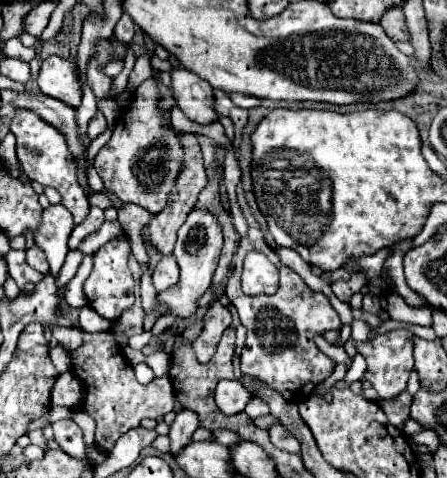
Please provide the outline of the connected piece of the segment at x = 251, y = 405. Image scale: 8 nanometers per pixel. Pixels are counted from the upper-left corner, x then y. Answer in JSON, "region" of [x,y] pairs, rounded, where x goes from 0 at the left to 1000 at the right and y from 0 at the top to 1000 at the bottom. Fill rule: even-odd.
{"region":[[[564,833],[564,837],[550,845],[550,858],[546,858],[546,862],[550,862],[559,874],[582,874],[582,870],[604,866],[600,854],[591,849],[591,841],[577,837],[577,833]]]}

